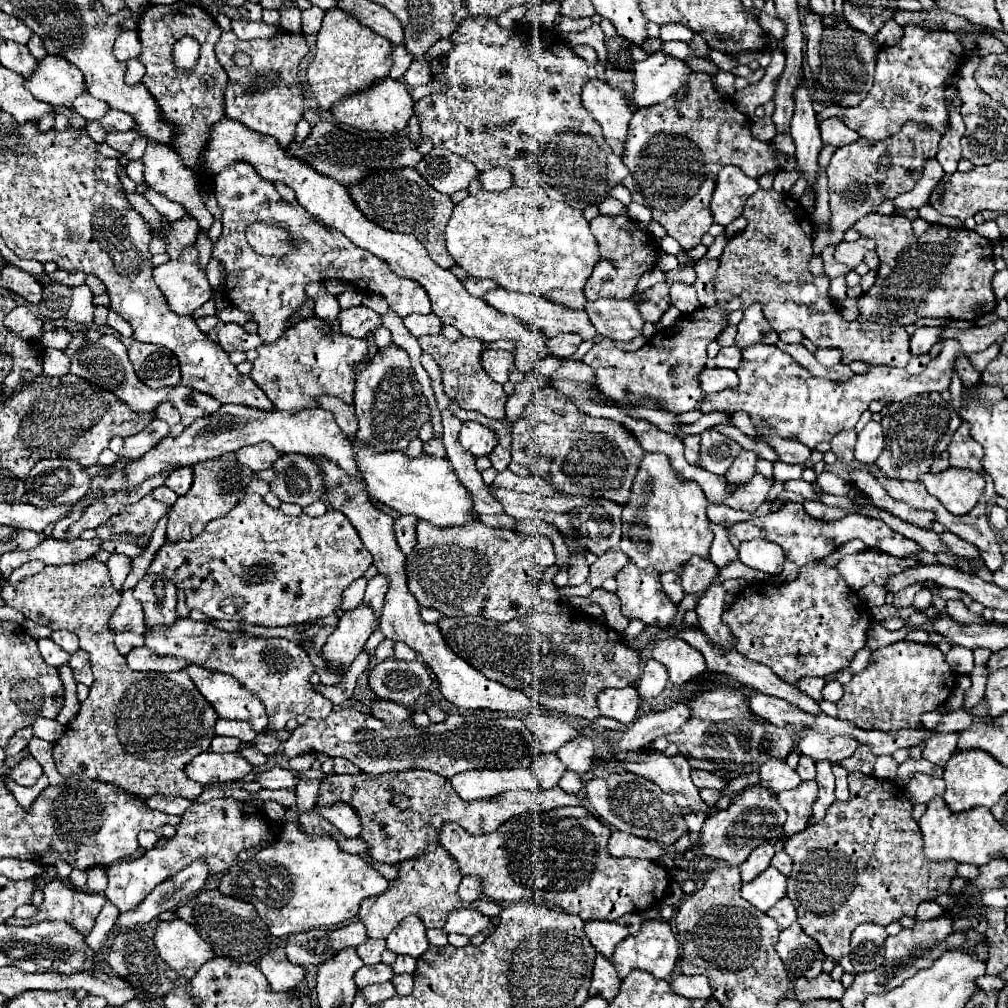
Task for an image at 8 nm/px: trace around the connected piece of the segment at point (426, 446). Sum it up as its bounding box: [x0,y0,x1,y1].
[423,436,447,458]

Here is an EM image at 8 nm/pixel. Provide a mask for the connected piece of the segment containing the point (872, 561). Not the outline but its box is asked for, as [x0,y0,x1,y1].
[835,552,917,590]

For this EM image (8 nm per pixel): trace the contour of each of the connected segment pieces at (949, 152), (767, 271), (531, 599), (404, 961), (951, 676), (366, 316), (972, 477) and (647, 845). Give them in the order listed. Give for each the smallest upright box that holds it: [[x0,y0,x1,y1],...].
[[935,82,965,174],[715,188,911,366],[407,520,555,622],[393,956,417,974],[837,640,957,730],[339,306,381,338],[921,468,985,514],[609,830,665,860]]

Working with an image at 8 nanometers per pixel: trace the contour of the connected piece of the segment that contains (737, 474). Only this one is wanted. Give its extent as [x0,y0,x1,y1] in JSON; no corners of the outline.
[725,450,757,488]

